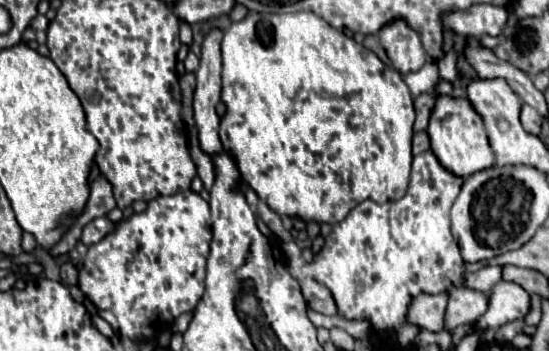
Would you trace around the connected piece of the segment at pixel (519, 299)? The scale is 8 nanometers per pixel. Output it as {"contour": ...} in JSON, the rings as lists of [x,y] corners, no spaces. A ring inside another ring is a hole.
{"contour":[[[499,281],[489,291],[489,309],[481,317],[481,325],[487,329],[497,329],[499,325],[523,319],[529,311],[529,293],[511,281]]]}

